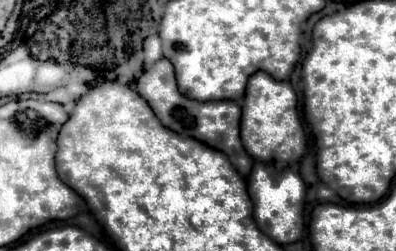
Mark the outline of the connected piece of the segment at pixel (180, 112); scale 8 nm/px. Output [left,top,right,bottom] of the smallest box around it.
[134,57,252,177]

